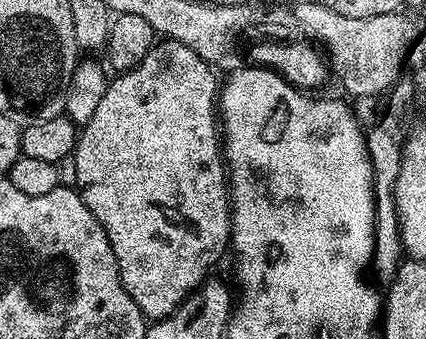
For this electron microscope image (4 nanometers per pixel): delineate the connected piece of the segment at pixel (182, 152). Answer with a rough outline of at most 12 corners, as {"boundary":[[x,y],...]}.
{"boundary":[[156,41],[107,83],[75,186],[168,318],[231,240],[220,79]]}

